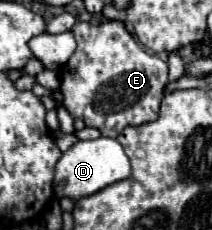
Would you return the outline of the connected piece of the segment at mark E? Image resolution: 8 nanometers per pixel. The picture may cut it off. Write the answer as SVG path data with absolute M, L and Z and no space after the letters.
M76 22L72 34L78 44L76 52L58 70L64 108L110 138L116 138L126 126L154 122L168 84L168 64L148 54L122 22Z

